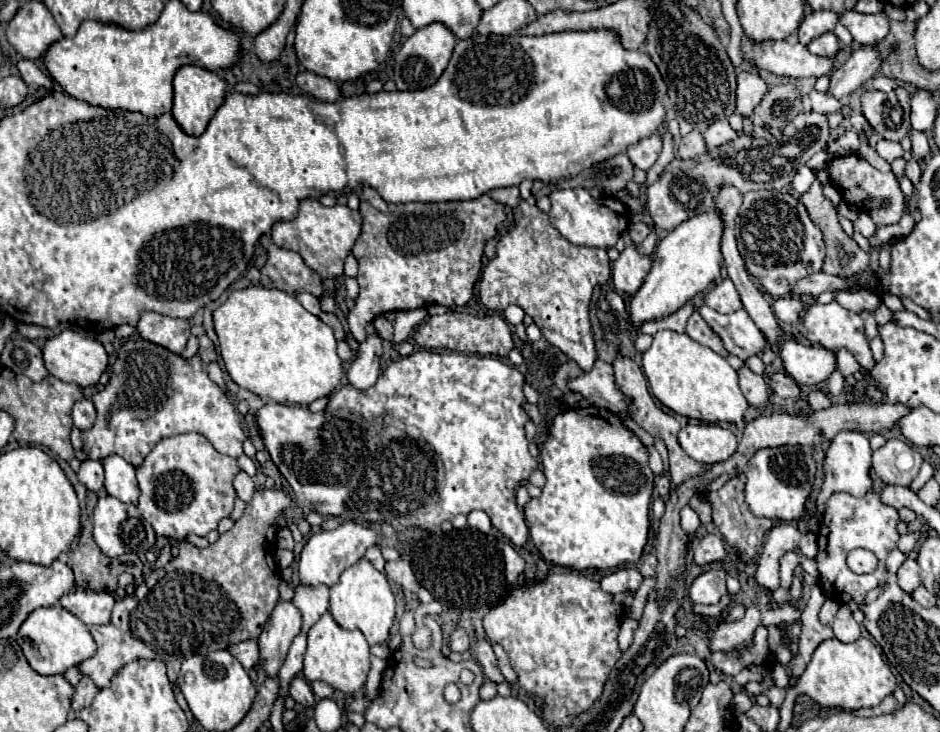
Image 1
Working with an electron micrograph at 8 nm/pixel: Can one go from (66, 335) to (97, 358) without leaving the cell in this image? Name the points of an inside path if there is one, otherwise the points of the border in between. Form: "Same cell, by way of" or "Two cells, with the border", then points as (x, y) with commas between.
Same cell, by way of (70, 352), (90, 359)

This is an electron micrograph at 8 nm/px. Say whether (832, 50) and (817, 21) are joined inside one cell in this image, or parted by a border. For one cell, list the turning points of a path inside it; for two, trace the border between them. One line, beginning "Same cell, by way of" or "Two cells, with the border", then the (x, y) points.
Two cells, with the border (807, 46), (812, 40), (814, 40), (814, 38), (818, 38), (818, 36), (823, 36), (826, 35), (828, 32), (834, 31)

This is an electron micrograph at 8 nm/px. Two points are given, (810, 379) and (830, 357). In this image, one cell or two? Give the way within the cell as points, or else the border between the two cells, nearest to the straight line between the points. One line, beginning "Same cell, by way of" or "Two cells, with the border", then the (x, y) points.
Same cell, by way of (811, 380)

